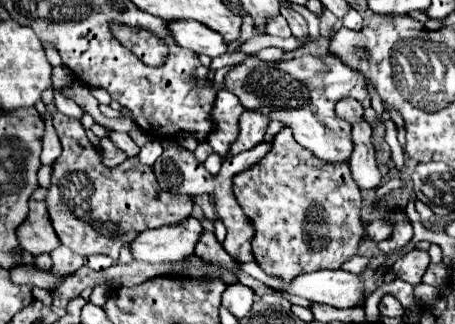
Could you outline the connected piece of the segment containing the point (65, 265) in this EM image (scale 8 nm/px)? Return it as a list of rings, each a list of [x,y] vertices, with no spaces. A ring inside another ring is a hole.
[[[60,245],[60,247],[56,247],[52,253],[50,253],[50,257],[52,257],[52,277],[56,277],[56,279],[64,279],[66,275],[70,275],[70,273],[74,273],[76,269],[80,269],[82,265],[84,265],[84,259],[80,257],[80,255],[76,255],[74,251],[70,251],[70,249],[66,249],[64,245]]]

